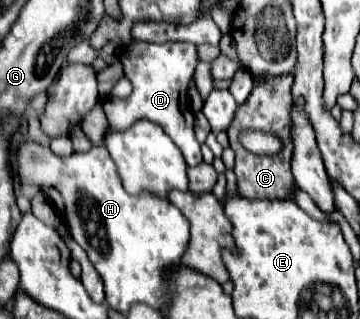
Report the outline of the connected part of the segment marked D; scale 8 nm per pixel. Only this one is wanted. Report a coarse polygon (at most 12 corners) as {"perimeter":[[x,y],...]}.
{"perimeter":[[137,43],[121,51],[127,99],[103,103],[111,129],[149,119],[201,159],[187,101],[193,43]]}

